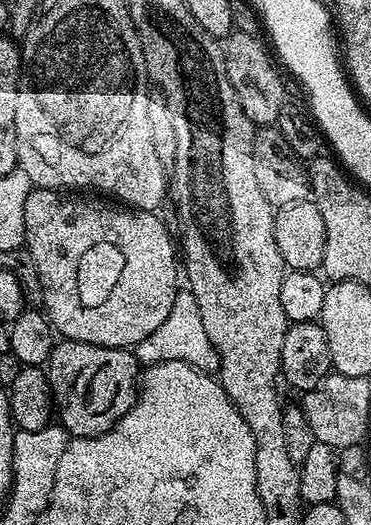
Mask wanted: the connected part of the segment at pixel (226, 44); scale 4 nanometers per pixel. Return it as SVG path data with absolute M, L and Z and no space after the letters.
M231 32L230 36L221 42L222 58L228 83L232 83L232 91L236 91L236 99L244 115L248 115L248 119L253 121L255 126L270 127L277 122L280 107L286 104L288 94L286 94L286 85L282 82L283 74L271 50L267 46L267 50L262 46L261 39L262 37L258 35Z

